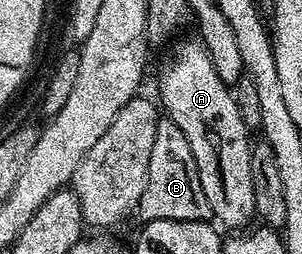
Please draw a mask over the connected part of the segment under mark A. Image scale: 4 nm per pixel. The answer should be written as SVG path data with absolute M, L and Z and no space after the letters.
M191 37L175 49L170 64L158 79L158 95L164 111L166 106L165 114L184 129L184 137L188 137L188 145L192 145L196 173L200 173L200 189L204 189L204 197L208 197L211 216L223 228L249 228L256 219L250 160L252 133L244 125L233 90L222 80L212 57L208 57L197 38Z

